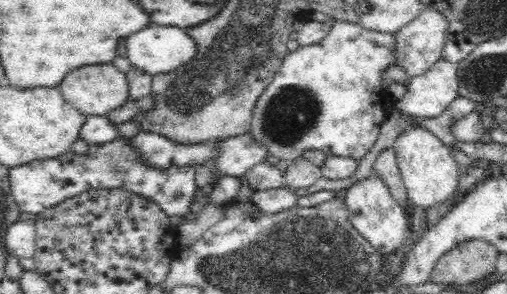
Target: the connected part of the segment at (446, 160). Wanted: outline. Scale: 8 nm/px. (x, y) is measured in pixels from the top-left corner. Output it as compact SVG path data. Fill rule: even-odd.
M415 126L402 132L392 145L397 166L409 197L410 205L429 209L450 201L458 189L460 165L453 157L451 148L423 126Z

